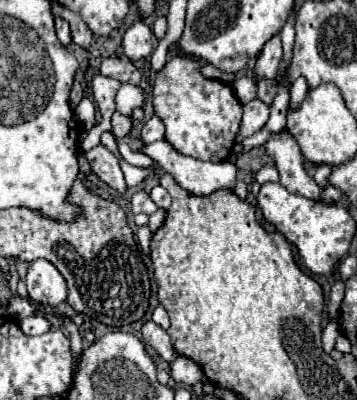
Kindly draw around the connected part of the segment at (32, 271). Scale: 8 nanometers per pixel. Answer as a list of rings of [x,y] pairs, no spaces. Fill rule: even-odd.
[[[36,260],[30,264],[26,274],[26,286],[30,298],[44,306],[58,306],[66,300],[66,282],[56,266],[48,260]]]

